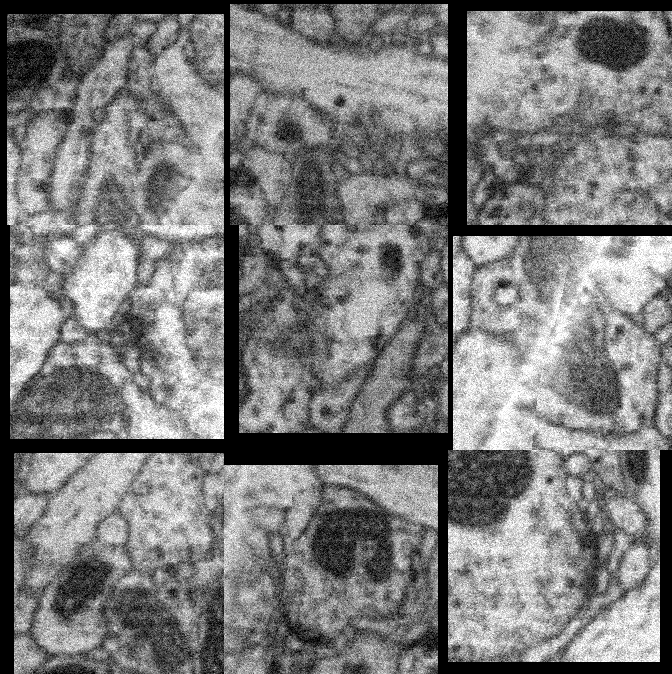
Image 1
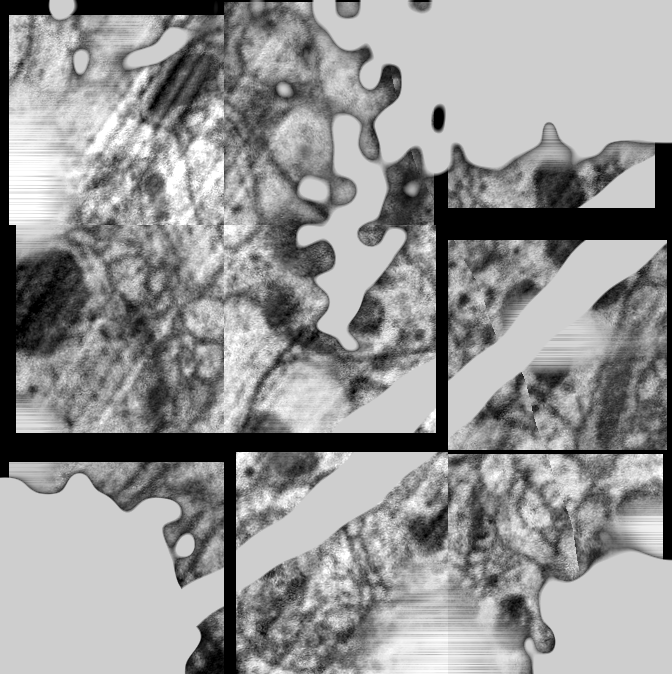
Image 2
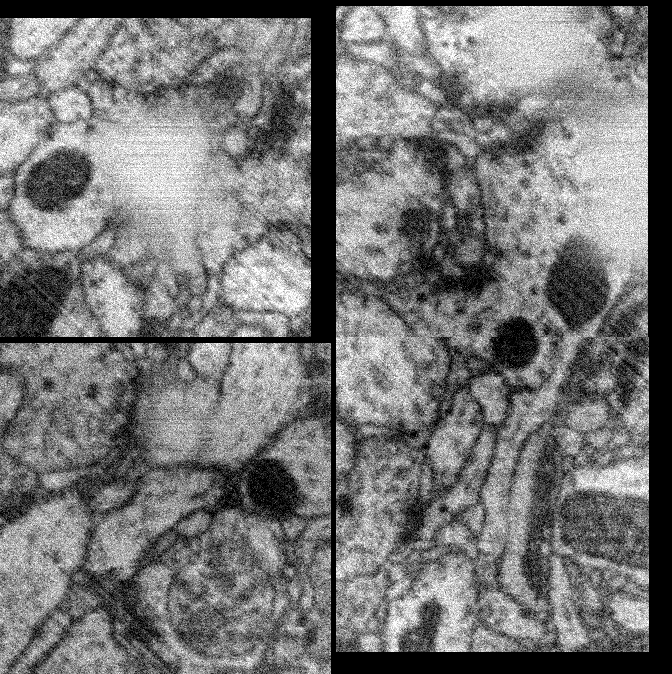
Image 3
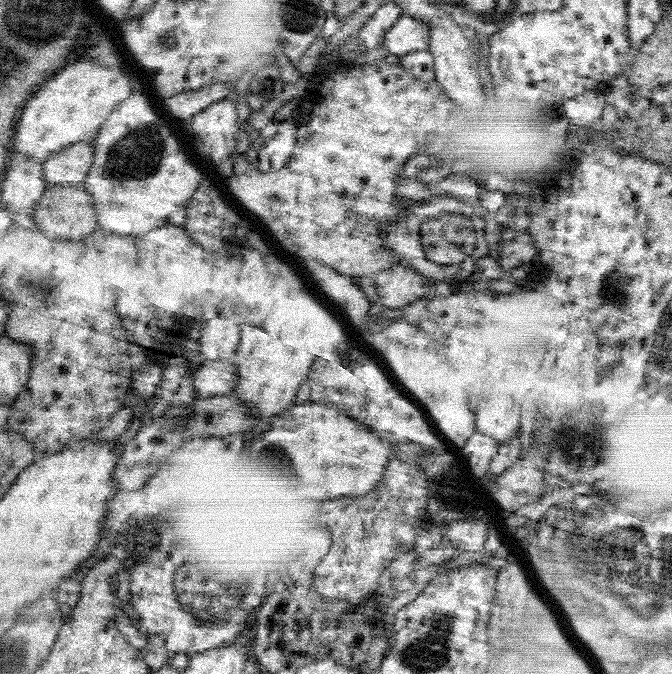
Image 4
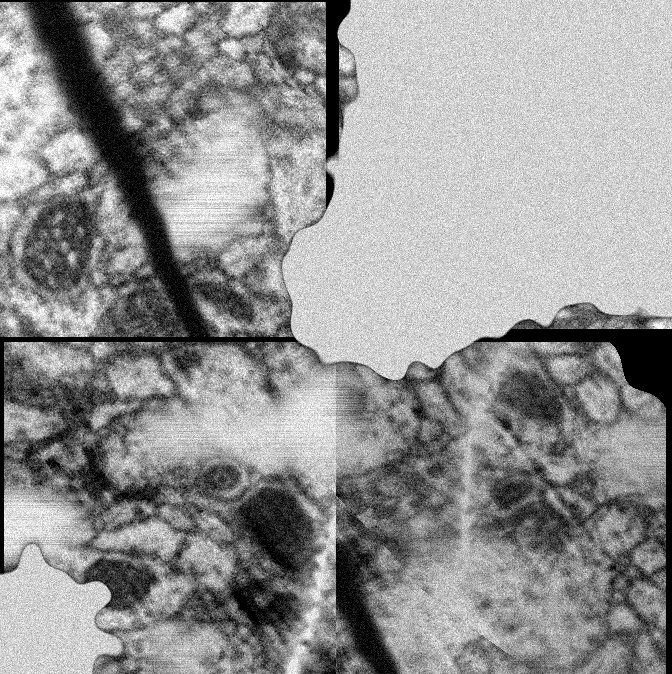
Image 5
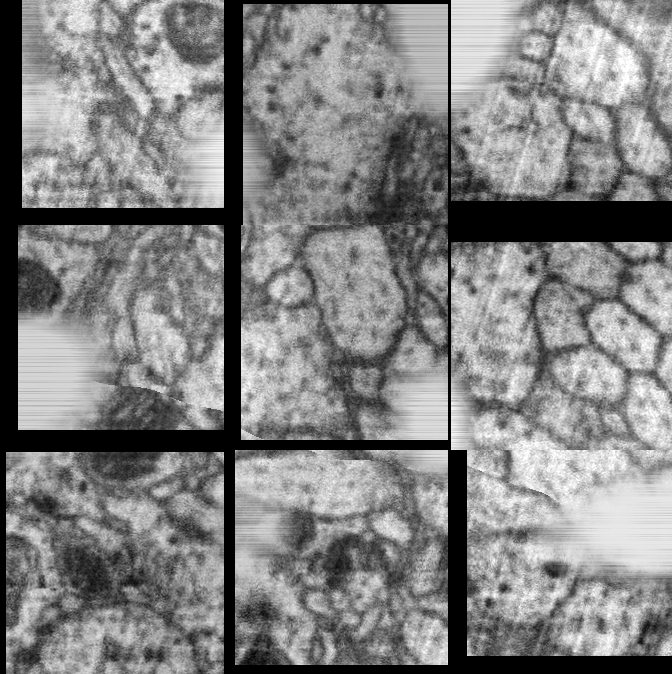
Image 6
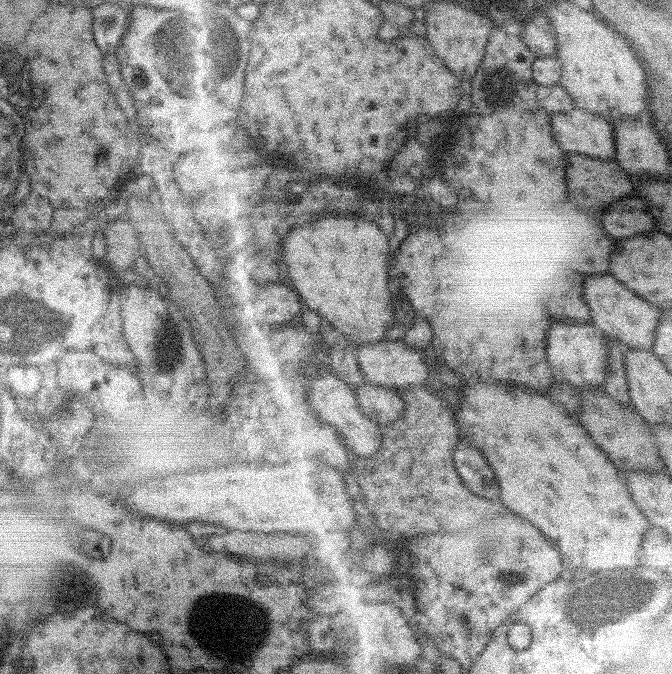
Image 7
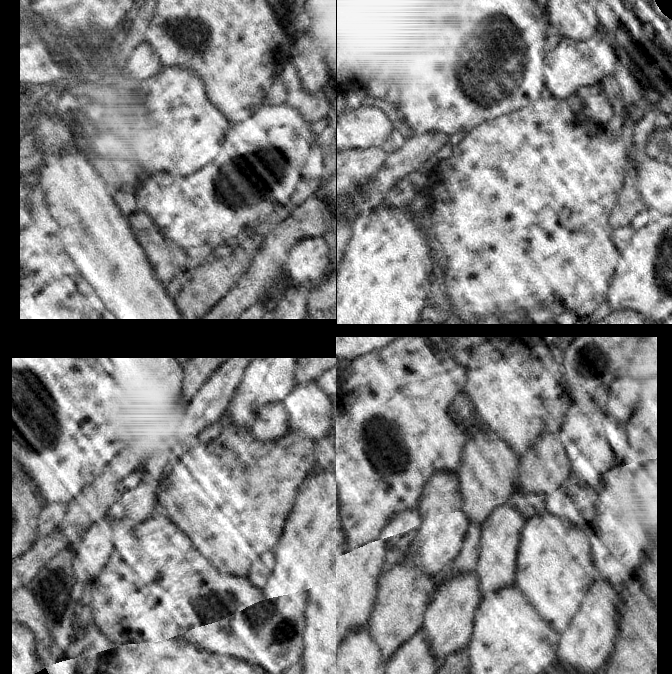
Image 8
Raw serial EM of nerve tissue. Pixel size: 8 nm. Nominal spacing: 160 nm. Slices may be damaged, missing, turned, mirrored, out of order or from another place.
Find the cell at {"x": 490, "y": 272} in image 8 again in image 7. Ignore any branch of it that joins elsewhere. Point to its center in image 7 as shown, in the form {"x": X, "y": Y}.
{"x": 321, "y": 87}

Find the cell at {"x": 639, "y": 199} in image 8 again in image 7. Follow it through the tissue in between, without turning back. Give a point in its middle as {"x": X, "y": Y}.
{"x": 398, "y": 22}

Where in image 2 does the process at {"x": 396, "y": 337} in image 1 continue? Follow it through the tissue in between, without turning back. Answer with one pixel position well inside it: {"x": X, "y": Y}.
{"x": 637, "y": 342}

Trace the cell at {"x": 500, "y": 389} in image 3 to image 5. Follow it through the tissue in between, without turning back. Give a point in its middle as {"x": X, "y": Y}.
{"x": 69, "y": 150}

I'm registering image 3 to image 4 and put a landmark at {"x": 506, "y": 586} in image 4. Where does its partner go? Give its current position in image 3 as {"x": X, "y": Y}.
{"x": 487, "y": 584}

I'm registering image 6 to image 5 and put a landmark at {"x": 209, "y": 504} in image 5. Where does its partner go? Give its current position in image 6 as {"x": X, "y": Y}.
{"x": 280, "y": 551}

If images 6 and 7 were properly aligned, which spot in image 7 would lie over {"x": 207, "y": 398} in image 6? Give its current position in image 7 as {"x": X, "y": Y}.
{"x": 211, "y": 432}

